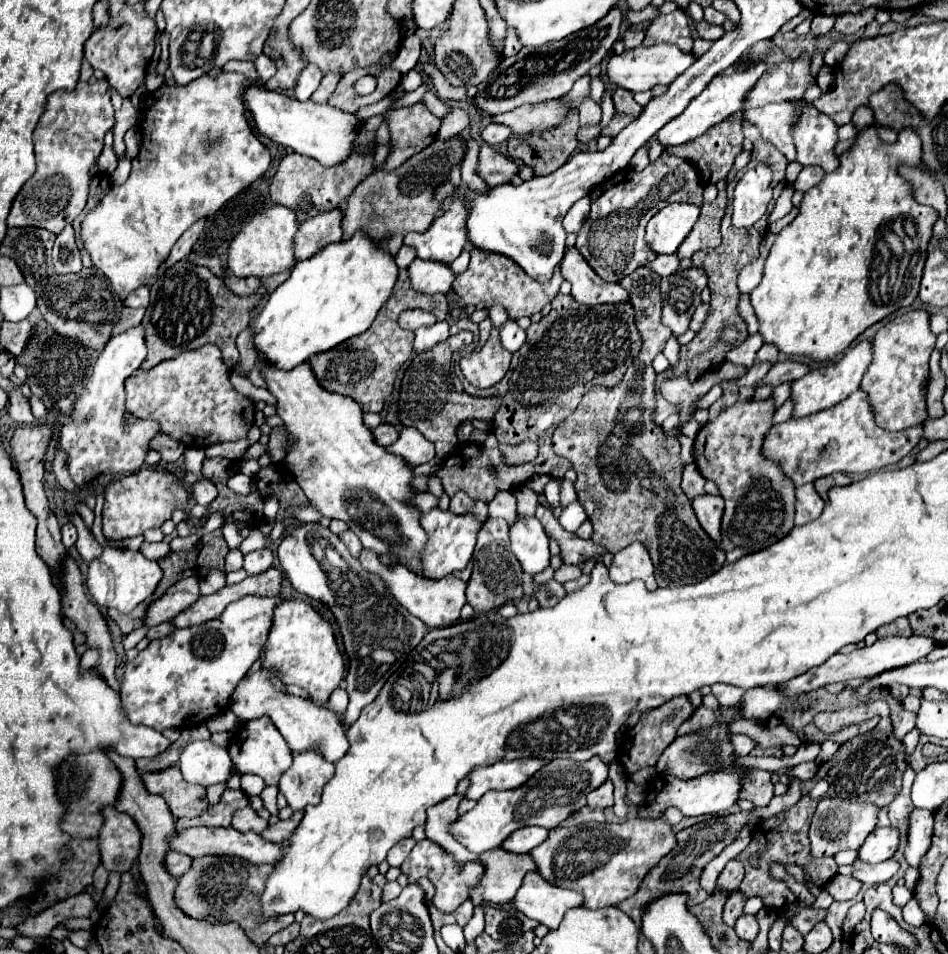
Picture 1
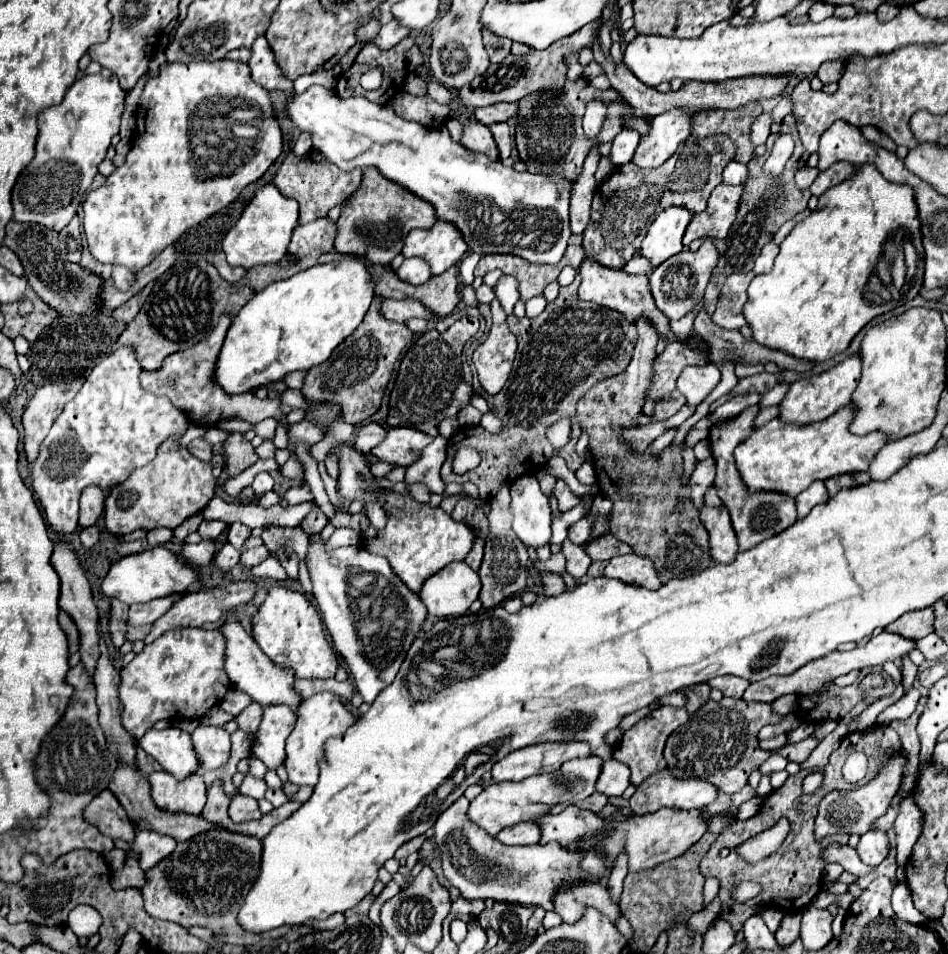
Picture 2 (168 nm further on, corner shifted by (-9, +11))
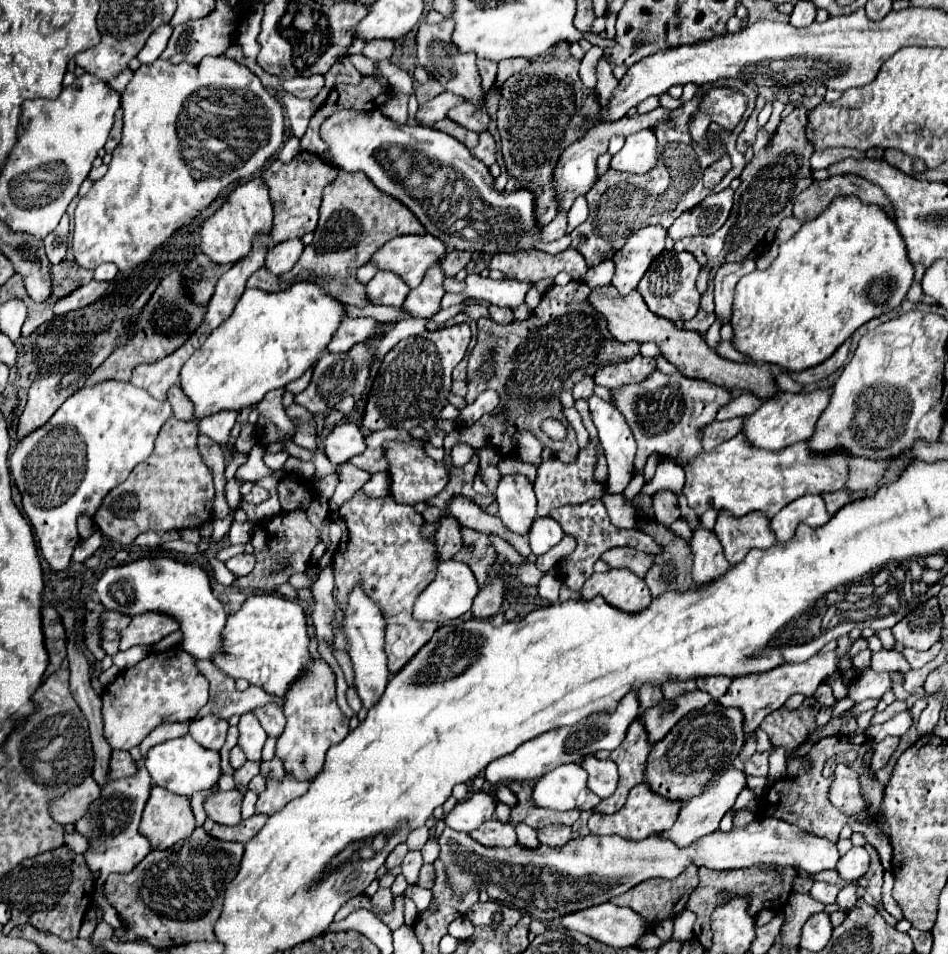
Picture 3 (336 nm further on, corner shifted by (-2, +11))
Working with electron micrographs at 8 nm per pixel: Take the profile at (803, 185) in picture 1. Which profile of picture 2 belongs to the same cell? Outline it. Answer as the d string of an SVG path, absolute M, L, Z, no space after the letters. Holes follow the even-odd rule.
M837 163L837 165L833 165L833 169L827 169L825 173L819 173L819 177L811 185L811 193L815 197L819 197L827 189L831 189L831 187L843 183L845 179L849 179L853 173L855 173L853 165L849 165L849 163Z

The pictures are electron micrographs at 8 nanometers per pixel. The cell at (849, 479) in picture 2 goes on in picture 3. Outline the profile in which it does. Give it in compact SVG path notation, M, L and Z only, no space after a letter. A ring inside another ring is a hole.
M840 489L838 493L824 493L822 497L824 497L824 501L826 501L826 509L828 509L828 513L832 515L832 513L836 513L840 507L844 507L846 503L858 499L860 493L846 493L844 489Z

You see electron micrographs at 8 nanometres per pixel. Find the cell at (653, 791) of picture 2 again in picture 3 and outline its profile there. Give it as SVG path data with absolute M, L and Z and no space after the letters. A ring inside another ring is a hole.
M638 783L624 807L612 815L605 815L603 813L592 813L590 819L588 819L588 827L594 835L620 835L624 839L632 839L632 841L638 841L638 839L646 839L654 833L660 833L660 831L666 831L674 825L676 817L678 817L678 809L682 809L682 801L666 801L666 797L658 797L654 791L650 791L650 785L644 783Z

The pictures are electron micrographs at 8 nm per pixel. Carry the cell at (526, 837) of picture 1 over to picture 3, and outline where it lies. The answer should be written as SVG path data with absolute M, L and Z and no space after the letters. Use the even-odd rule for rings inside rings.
M496 819L486 821L480 825L476 831L470 833L478 843L488 845L488 847L510 847L516 845L516 831L510 823L500 823Z

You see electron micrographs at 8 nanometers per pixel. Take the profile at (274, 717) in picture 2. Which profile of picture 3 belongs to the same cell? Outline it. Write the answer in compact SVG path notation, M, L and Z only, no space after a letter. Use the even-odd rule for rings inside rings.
M264 705L264 707L254 709L254 715L258 717L258 721L260 721L262 729L268 733L268 737L278 739L282 735L282 729L286 723L282 709L278 709L276 705Z

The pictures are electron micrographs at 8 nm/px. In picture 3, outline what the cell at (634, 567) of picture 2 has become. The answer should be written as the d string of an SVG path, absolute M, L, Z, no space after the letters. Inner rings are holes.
M628 569L592 573L592 577L582 587L582 597L592 599L596 595L602 595L610 605L630 613L644 609L652 601L644 579L636 573L630 573Z

